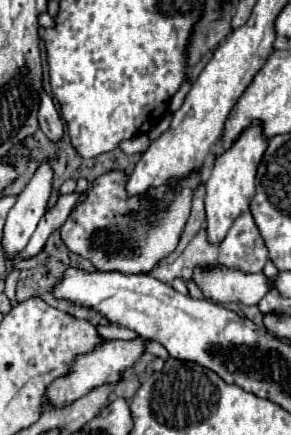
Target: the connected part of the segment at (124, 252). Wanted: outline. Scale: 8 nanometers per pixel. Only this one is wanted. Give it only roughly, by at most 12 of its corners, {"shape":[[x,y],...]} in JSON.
{"shape":[[201,167],[149,197],[103,173],[61,227],[97,271],[149,273],[175,251]]}

